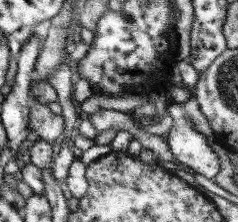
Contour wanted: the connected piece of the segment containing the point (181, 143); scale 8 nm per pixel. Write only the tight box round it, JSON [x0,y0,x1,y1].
[167,103,221,180]

